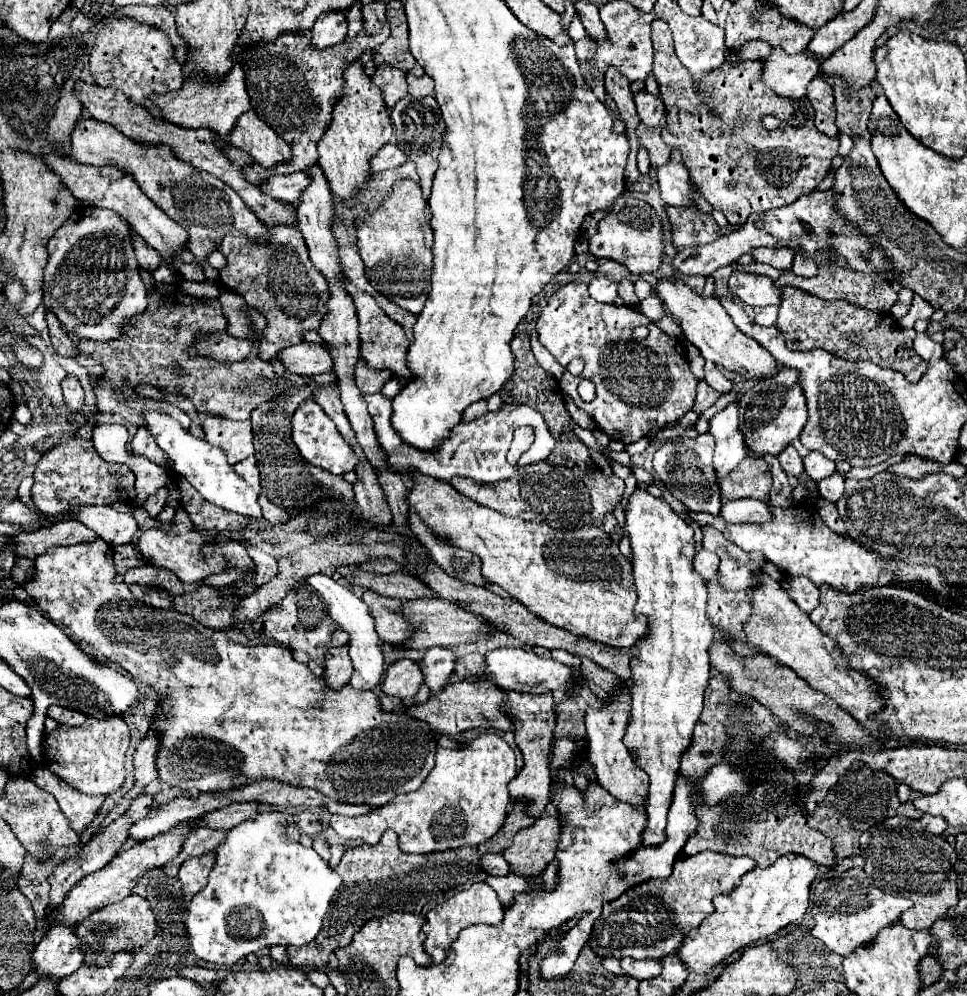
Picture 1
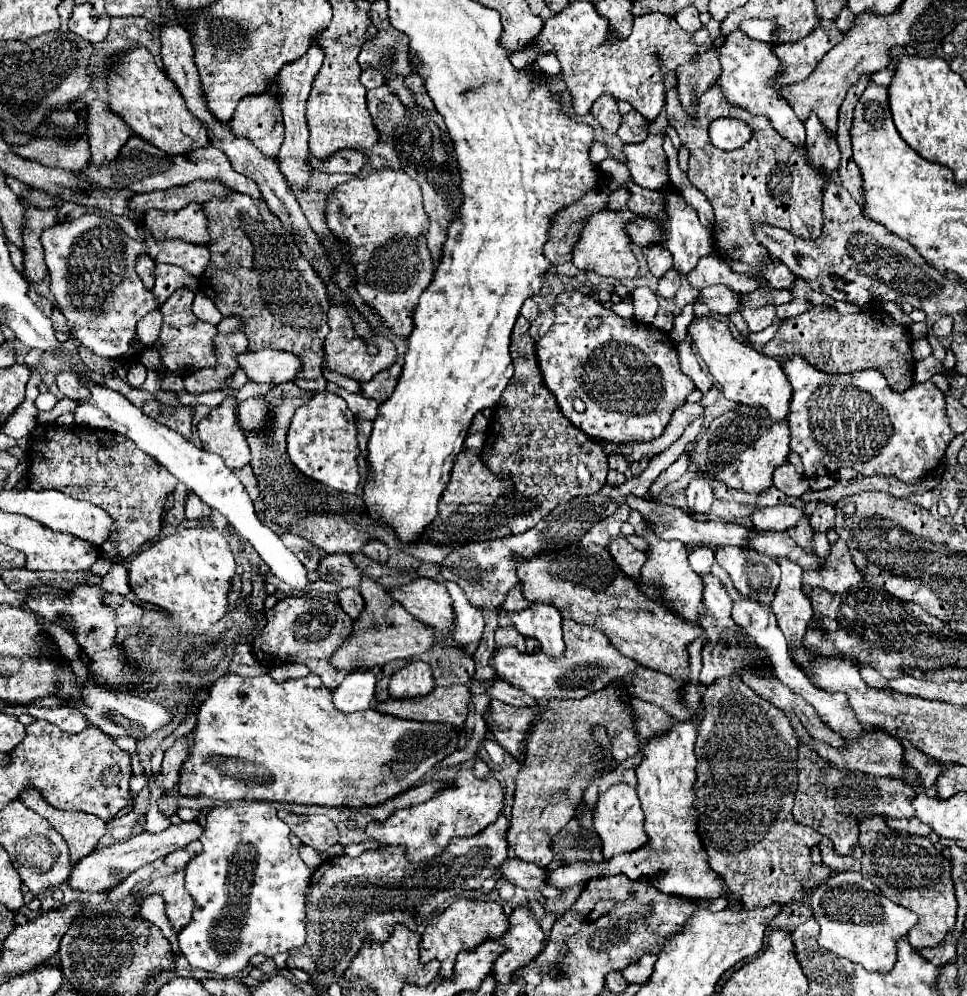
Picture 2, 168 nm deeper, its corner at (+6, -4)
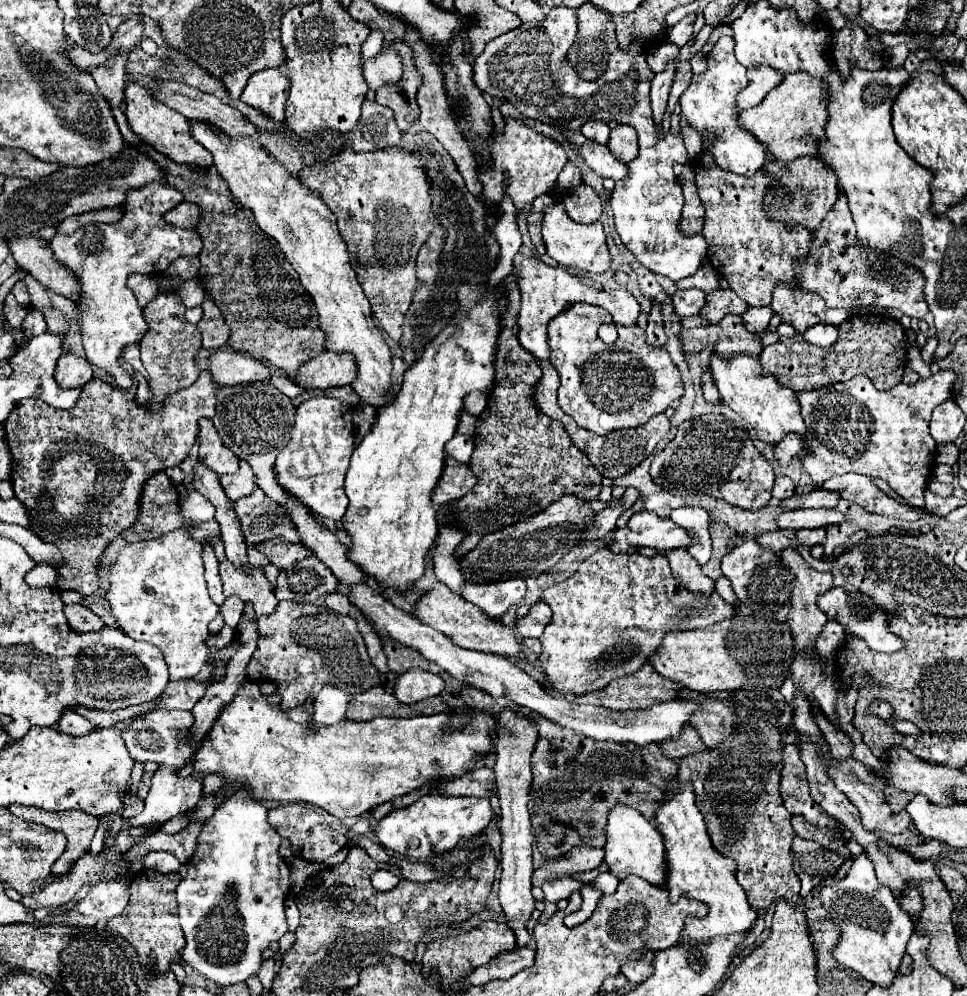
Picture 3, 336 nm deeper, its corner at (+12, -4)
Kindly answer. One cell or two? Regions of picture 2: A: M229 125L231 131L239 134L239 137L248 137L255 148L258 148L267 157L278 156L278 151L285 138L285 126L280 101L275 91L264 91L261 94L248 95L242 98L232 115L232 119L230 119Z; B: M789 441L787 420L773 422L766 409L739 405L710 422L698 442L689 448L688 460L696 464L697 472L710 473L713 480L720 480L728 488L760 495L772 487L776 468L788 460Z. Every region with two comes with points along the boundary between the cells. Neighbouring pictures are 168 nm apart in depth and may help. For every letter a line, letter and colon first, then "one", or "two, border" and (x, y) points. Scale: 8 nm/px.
A: one
B: one

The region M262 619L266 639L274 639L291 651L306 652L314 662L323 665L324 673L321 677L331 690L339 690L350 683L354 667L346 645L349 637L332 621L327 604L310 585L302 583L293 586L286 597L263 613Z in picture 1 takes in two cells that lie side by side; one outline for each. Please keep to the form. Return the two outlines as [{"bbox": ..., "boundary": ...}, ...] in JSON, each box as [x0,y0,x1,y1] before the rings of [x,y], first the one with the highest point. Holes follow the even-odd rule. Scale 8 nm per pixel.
[{"bbox":[263,583,349,665],"boundary":[[[305,583],[293,586],[286,597],[281,598],[272,609],[263,613],[266,639],[274,639],[291,651],[301,650],[309,654],[317,664],[324,665],[329,649],[344,647],[349,639],[347,633],[332,621],[327,604],[319,593]]]},{"bbox":[321,645,354,690],"boundary":[[[347,645],[328,650],[323,670],[324,673],[321,677],[331,690],[339,690],[350,683],[354,667],[351,663]]]}]

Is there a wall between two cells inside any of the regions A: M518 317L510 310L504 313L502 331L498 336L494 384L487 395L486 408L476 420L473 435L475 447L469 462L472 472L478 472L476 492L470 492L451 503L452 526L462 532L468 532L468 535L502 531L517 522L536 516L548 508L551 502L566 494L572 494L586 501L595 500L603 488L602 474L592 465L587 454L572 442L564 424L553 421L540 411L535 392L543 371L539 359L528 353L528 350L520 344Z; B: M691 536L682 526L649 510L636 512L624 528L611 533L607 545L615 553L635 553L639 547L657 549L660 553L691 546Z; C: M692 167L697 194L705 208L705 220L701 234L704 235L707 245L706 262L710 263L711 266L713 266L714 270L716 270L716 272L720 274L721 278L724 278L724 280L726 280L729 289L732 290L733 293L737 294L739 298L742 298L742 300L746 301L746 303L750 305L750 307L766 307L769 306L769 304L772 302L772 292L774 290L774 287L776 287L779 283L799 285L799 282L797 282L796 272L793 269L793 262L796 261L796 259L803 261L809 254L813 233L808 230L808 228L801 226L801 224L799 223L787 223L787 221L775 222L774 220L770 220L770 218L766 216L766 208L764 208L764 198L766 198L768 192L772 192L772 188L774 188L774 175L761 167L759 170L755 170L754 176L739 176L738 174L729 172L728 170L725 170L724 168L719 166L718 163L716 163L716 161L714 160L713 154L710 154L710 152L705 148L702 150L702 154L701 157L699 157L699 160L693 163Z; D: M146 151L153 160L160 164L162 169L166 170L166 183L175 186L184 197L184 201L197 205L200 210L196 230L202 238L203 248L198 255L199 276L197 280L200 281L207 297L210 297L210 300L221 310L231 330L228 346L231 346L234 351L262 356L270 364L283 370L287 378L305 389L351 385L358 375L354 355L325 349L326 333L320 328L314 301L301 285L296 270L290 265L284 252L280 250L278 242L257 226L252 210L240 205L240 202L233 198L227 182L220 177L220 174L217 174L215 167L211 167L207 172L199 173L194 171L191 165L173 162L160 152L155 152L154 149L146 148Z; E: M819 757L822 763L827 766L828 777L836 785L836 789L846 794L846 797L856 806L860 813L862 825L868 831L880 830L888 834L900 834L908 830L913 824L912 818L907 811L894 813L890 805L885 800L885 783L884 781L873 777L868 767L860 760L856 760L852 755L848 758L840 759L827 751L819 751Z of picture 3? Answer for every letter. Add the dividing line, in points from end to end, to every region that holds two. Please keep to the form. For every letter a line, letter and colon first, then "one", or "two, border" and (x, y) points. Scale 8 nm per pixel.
A: one
B: one
C: one
D: two, border (324, 348), (320, 353), (308, 358), (298, 368), (295, 380)
E: one

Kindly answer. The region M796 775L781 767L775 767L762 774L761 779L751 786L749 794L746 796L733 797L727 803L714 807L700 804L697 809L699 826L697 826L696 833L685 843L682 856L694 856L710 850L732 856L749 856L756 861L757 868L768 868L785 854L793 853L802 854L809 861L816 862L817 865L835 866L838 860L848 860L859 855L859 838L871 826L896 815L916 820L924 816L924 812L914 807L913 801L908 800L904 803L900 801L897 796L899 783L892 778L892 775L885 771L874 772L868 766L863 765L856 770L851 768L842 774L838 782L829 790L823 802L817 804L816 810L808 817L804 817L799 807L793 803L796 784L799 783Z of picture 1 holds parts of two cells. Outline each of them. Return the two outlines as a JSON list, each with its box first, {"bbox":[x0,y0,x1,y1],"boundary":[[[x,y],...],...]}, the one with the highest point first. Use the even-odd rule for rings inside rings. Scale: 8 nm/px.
[{"bbox":[807,766,924,860],"boundary":[[[868,766],[851,768],[839,777],[838,782],[829,790],[823,802],[807,817],[808,827],[819,830],[831,839],[835,859],[848,860],[859,855],[859,838],[863,832],[891,816],[901,815],[919,820],[924,812],[917,810],[911,800],[902,802],[897,796],[899,783],[885,771],[874,772]]]},{"bbox":[682,767,838,868],"boundary":[[[775,767],[762,774],[761,779],[751,786],[746,796],[733,797],[727,803],[714,807],[700,804],[697,809],[699,826],[697,826],[696,833],[685,843],[682,856],[694,856],[710,850],[732,856],[749,856],[756,861],[757,868],[768,868],[785,854],[793,853],[802,854],[809,861],[816,862],[817,865],[835,866],[838,860],[835,859],[831,839],[826,838],[819,830],[808,827],[807,817],[804,817],[799,807],[793,803],[796,784],[799,783],[796,775],[781,767]]]}]

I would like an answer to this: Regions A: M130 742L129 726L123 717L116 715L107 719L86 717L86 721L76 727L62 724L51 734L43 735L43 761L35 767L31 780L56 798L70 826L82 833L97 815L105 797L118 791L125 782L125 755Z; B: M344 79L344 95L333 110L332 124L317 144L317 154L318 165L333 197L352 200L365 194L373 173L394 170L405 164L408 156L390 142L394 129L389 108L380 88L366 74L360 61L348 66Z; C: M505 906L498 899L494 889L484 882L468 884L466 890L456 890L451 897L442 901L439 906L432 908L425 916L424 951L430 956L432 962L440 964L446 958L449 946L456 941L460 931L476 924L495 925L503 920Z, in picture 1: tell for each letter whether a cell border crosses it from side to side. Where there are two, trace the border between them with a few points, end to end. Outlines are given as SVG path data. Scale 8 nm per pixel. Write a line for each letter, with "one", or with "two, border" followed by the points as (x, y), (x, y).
A: two, border (42, 764), (80, 792), (90, 795), (101, 794), (104, 797)
B: two, border (389, 142), (371, 158), (370, 169), (373, 172)
C: one

